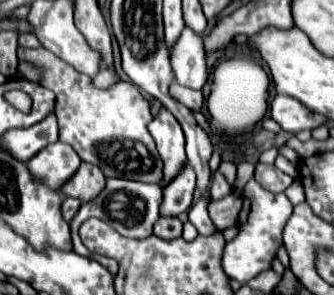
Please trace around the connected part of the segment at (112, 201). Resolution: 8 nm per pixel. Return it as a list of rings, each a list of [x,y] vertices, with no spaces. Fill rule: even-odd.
[[[107,179],[107,187],[105,191],[89,201],[83,203],[77,211],[77,215],[71,221],[71,235],[73,235],[73,251],[89,257],[91,253],[85,249],[85,245],[79,239],[79,225],[89,219],[89,217],[97,217],[101,221],[105,221],[107,225],[111,225],[115,231],[119,231],[123,237],[133,237],[133,239],[145,239],[153,233],[153,225],[159,219],[159,205],[163,199],[163,191],[159,189],[159,185],[147,185],[147,183],[139,183],[139,181],[129,181],[129,179]]]

